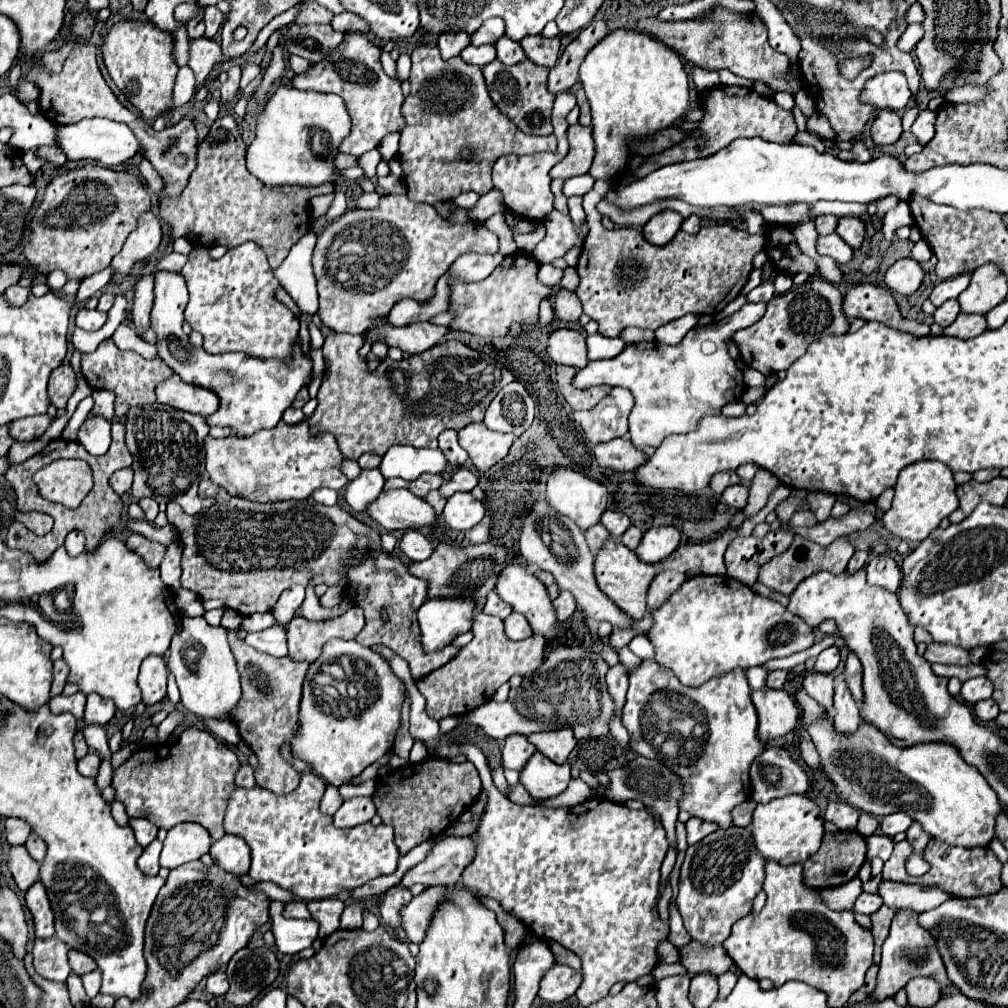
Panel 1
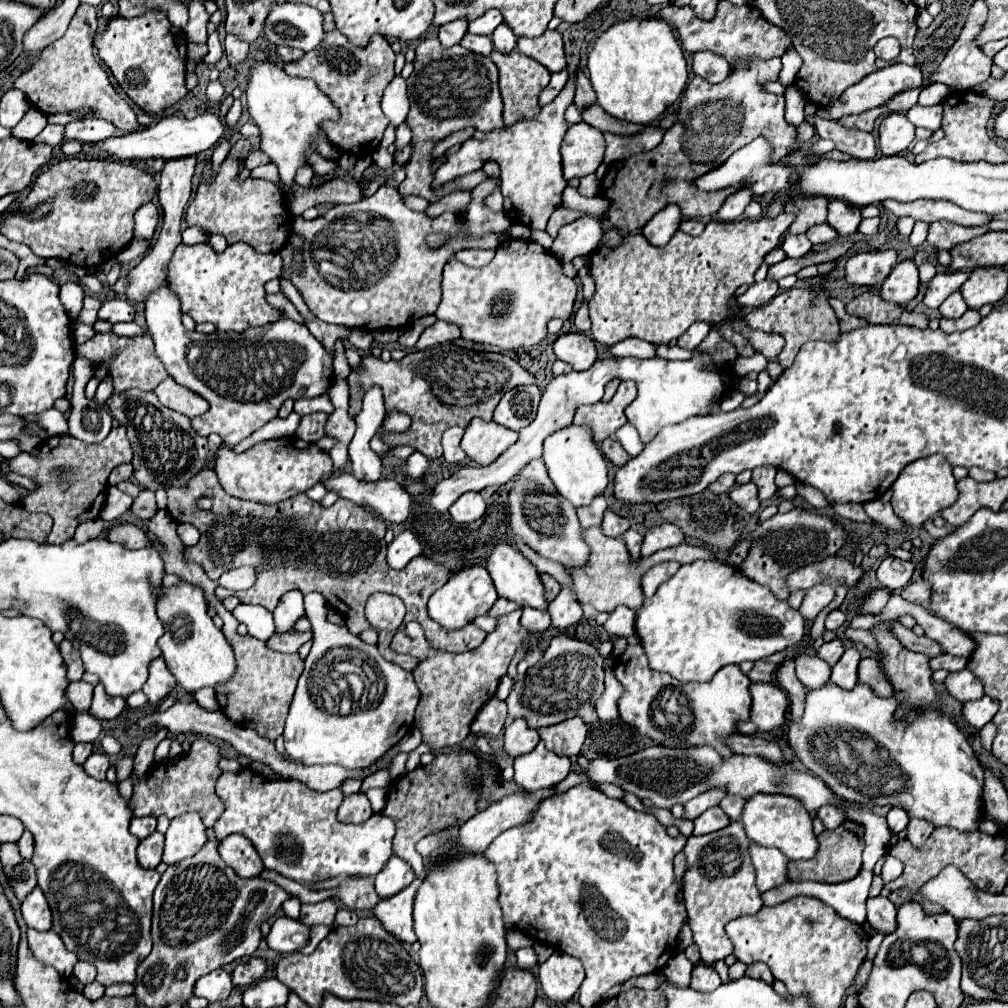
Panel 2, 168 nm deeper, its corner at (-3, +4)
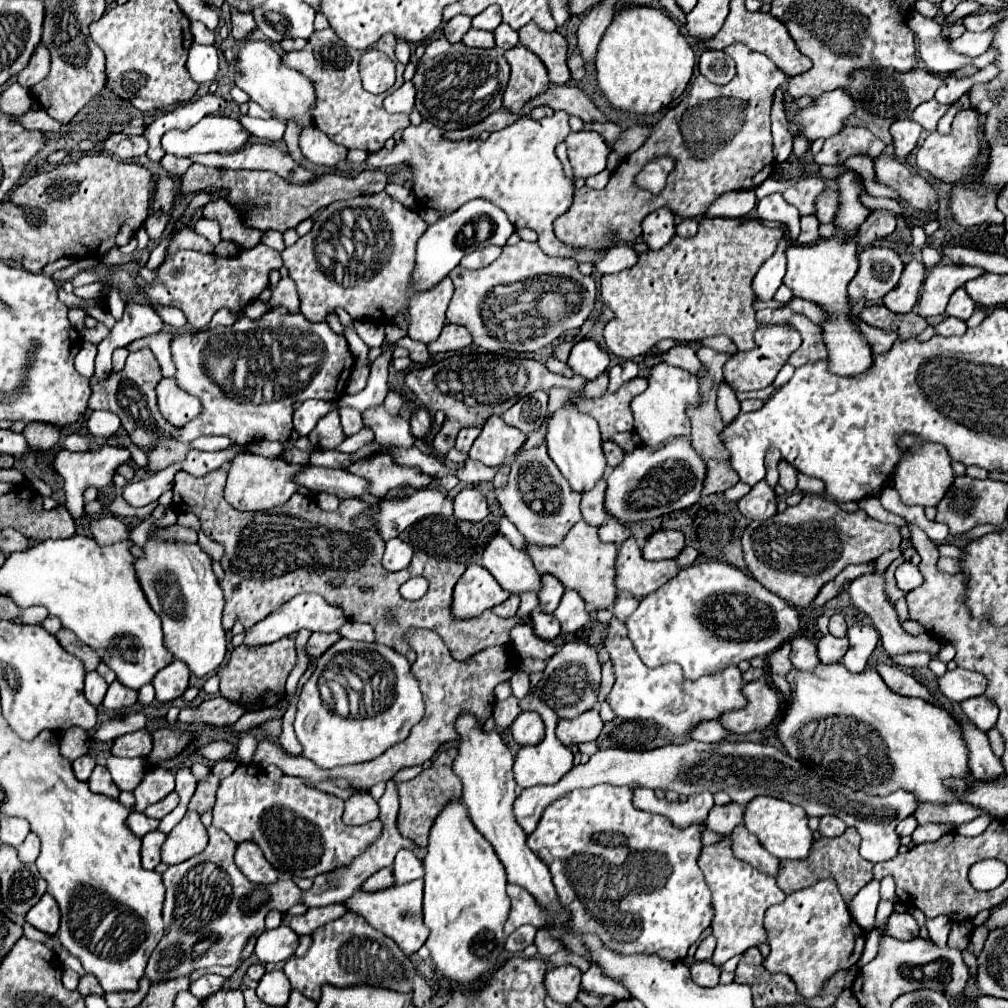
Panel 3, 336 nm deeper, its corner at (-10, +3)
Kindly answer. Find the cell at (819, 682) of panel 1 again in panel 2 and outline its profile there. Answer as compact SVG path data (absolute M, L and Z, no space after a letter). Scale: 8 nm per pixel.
M798 654L794 662L798 680L810 692L806 694L804 718L800 722L790 724L788 742L800 758L800 762L818 778L822 778L836 796L860 804L900 806L910 814L910 818L926 820L936 828L948 826L960 832L978 830L984 816L984 768L980 766L964 734L944 714L928 712L928 716L916 716L914 720L894 722L892 716L898 708L896 698L878 698L864 684L856 684L856 688L850 692L834 684L826 684L830 680L830 666L814 654Z

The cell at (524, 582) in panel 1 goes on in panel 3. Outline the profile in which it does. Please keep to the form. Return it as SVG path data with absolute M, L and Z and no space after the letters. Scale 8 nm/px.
M495 535L485 545L481 553L481 565L503 589L511 591L513 595L519 595L525 589L537 593L541 585L541 575L533 569L531 557L525 551L515 549L503 535Z

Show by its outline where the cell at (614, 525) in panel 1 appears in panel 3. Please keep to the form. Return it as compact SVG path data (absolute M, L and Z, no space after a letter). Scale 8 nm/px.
M609 519L607 523L603 523L601 527L599 527L599 539L601 541L605 541L605 543L623 543L627 537L629 537L631 533L629 533L629 529L625 527L625 525L621 525L619 521L613 521L613 519Z

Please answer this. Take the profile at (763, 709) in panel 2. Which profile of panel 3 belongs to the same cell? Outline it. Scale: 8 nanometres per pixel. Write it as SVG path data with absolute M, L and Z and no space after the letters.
M765 681L745 683L741 689L747 705L743 709L727 711L719 717L719 723L731 733L751 733L771 725L779 713L779 695Z

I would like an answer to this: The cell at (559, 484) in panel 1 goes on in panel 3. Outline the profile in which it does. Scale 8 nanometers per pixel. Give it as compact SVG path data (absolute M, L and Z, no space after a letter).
M567 405L559 411L555 411L549 417L549 427L547 427L547 447L549 447L549 457L555 461L563 477L569 481L571 489L577 493L587 493L605 473L607 461L601 449L601 433L597 429L597 421L593 421L591 415L581 413L575 405Z

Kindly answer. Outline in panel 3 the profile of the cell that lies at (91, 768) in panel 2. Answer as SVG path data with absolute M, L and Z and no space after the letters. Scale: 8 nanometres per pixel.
M95 767L87 783L89 783L89 789L91 789L93 793L101 793L101 795L111 797L111 799L117 799L119 793L121 793L119 787L113 783L107 767Z

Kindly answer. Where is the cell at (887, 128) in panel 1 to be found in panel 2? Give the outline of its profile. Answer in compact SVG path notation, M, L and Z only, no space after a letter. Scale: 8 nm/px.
M904 114L886 116L878 130L880 130L878 144L882 148L882 154L886 156L904 152L908 144L914 140L914 124L910 124Z

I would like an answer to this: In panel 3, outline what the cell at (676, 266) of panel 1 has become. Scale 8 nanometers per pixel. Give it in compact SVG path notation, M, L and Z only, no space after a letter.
M701 219L701 227L695 237L681 239L673 237L663 249L647 251L639 255L635 267L603 275L601 279L601 301L611 307L615 317L605 327L605 345L611 353L621 359L633 359L645 355L657 341L675 339L679 343L689 343L703 337L727 335L733 339L739 351L753 349L753 333L759 327L755 319L753 301L753 277L765 259L773 255L779 237L783 235L781 227L765 227L761 221L751 219L745 225L739 225L737 219Z

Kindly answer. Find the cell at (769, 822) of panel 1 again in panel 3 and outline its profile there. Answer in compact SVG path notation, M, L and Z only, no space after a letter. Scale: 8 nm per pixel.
M757 797L745 807L743 823L749 829L749 833L753 833L759 839L759 843L777 859L801 859L809 855L813 833L807 827L807 813L805 809L789 801L781 801L775 797Z

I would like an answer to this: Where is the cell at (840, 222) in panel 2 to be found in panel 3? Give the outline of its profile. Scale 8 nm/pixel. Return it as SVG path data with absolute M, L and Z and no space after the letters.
M835 165L835 167L825 167L821 169L821 177L825 181L825 189L823 193L817 197L815 201L815 217L819 219L819 223L831 223L835 217L835 209L837 209L837 183L835 183L835 173L845 169L843 165Z

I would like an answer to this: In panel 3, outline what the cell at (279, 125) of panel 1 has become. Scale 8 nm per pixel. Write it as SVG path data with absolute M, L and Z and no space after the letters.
M245 41L239 47L235 63L235 85L249 93L249 97L259 103L263 109L275 111L275 117L281 121L295 119L301 127L311 125L311 107L315 89L307 77L301 77L297 71L285 67L275 49L265 41Z

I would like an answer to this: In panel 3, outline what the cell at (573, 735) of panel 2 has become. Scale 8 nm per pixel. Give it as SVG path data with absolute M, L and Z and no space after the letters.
M589 709L575 719L559 719L557 723L557 739L563 745L579 745L583 741L595 741L603 729L603 721L597 709Z

